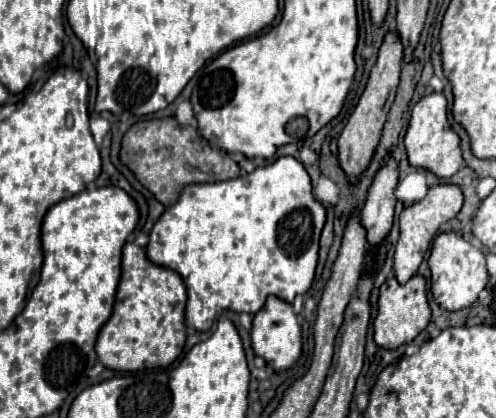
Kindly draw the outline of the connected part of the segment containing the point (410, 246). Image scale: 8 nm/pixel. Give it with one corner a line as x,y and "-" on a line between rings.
434,185
428,189
428,195
406,207
402,213
400,213
400,239
396,243
396,253
394,253
394,273
396,273
396,279
400,285
404,285
410,277
416,275
426,251
430,249
430,243
432,239
438,235
440,227
446,223
446,221
452,221
460,209
462,209
462,191
458,185

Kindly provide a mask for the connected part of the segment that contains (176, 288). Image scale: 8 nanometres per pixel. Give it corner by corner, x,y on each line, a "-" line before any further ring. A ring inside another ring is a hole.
128,241
122,247
122,277
110,319
96,339
96,355
102,365
114,371
140,371
172,365
184,349
186,287
172,269
148,261
146,251

